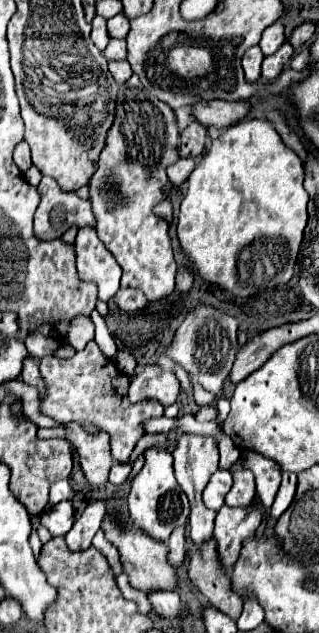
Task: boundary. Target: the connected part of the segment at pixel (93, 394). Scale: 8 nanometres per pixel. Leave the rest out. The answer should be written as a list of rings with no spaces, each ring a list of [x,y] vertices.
[[[91,340],[85,350],[77,352],[69,360],[45,356],[41,358],[39,368],[47,390],[41,402],[41,412],[57,422],[81,422],[87,430],[107,432],[111,438],[111,456],[119,464],[129,462],[137,440],[145,434],[143,422],[163,416],[163,406],[159,406],[159,402],[129,402],[129,376],[117,370],[117,366],[99,350],[95,340]]]

